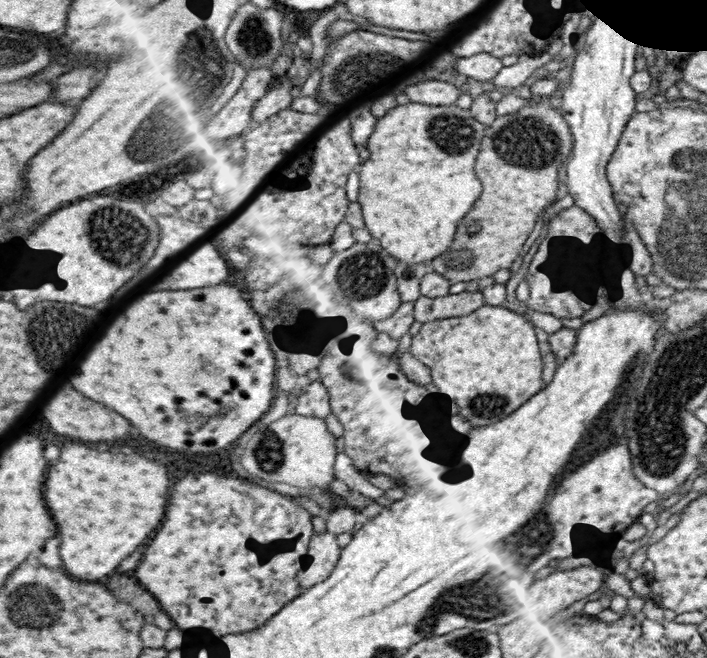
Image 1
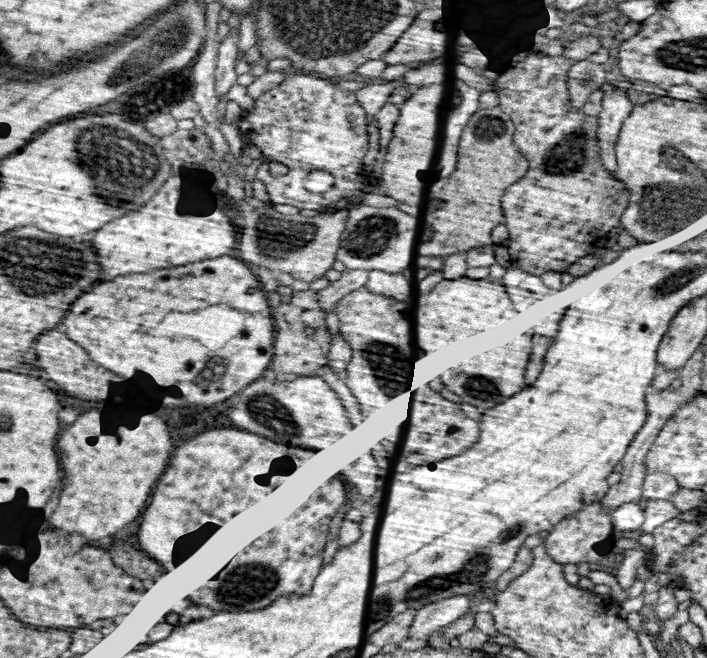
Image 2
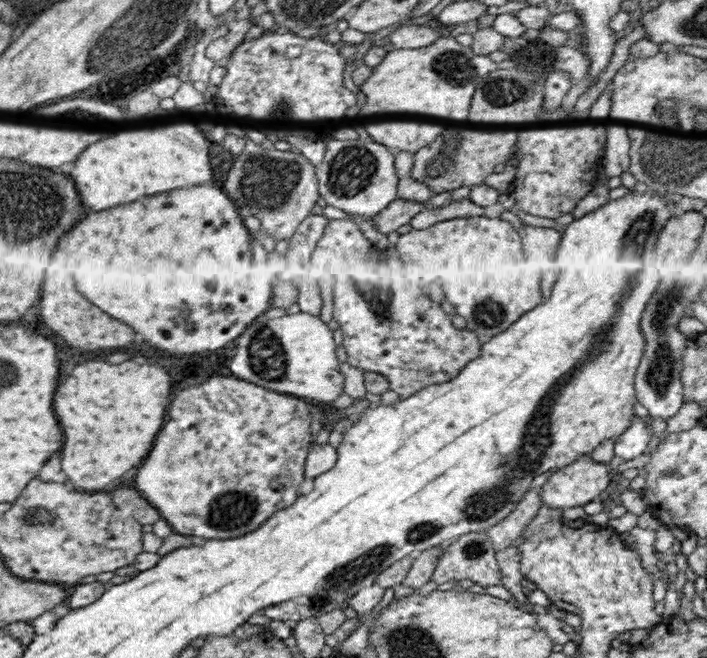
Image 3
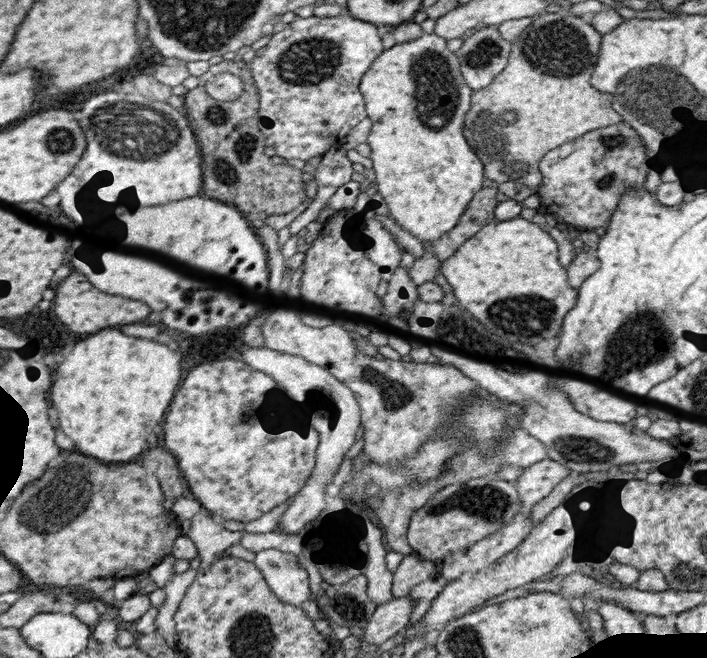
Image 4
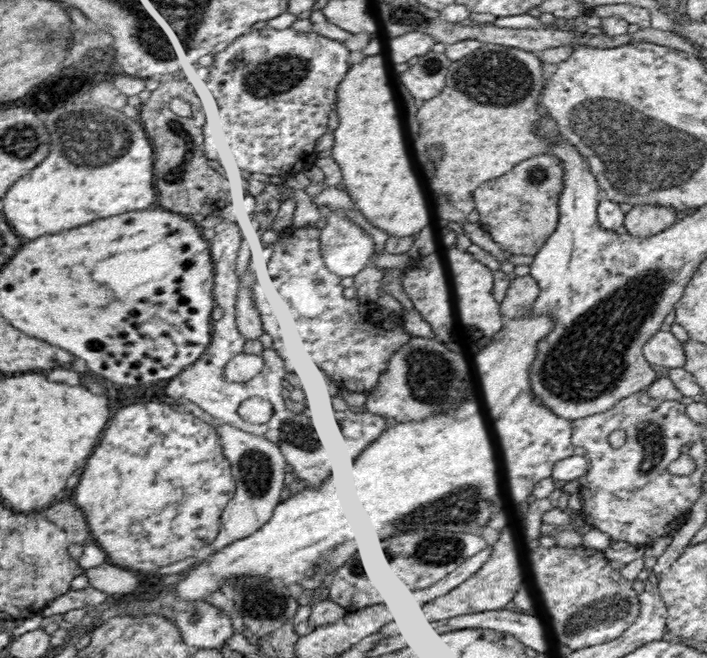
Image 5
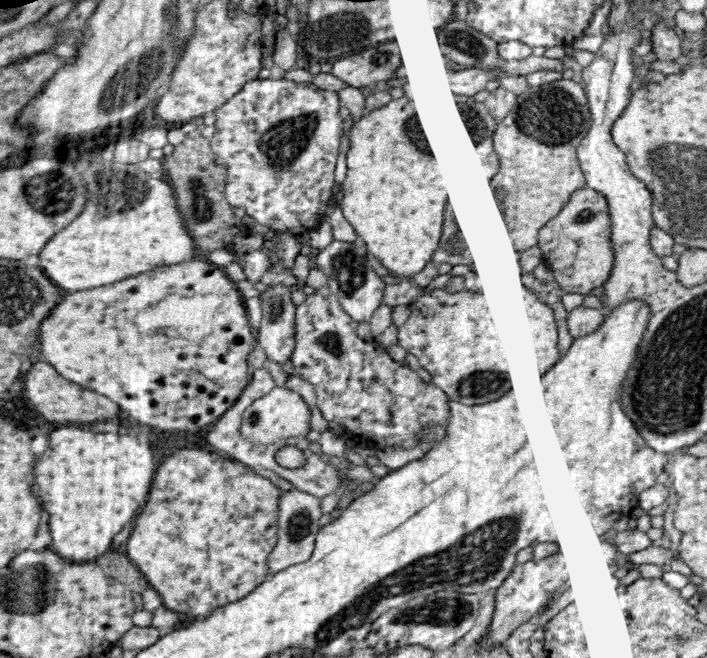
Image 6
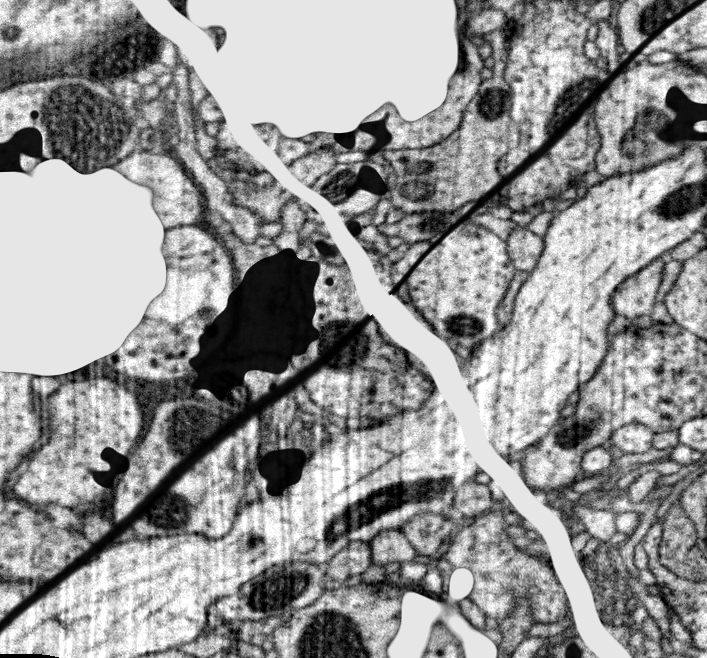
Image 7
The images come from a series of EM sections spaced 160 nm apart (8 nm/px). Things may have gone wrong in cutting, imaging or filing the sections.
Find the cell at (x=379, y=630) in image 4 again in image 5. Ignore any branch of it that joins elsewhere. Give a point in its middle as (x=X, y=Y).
(x=330, y=640)

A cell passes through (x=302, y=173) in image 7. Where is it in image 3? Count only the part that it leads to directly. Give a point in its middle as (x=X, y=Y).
(x=279, y=189)

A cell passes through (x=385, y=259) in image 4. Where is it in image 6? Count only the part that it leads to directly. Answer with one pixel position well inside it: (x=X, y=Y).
(x=357, y=290)

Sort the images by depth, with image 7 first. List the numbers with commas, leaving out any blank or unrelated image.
7, 2, 3, 1, 6, 5, 4

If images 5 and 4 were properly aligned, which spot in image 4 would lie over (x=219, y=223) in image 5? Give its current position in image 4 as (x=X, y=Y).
(x=271, y=216)

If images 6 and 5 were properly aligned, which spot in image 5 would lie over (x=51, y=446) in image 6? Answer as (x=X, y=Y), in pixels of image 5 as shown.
(x=7, y=398)

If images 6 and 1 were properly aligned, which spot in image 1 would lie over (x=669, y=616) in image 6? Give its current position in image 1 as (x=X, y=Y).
(x=646, y=651)

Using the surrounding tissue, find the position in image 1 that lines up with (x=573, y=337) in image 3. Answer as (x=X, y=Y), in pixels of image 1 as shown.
(x=572, y=426)

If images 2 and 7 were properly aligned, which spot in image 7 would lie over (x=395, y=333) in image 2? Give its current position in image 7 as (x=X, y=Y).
(x=344, y=300)

